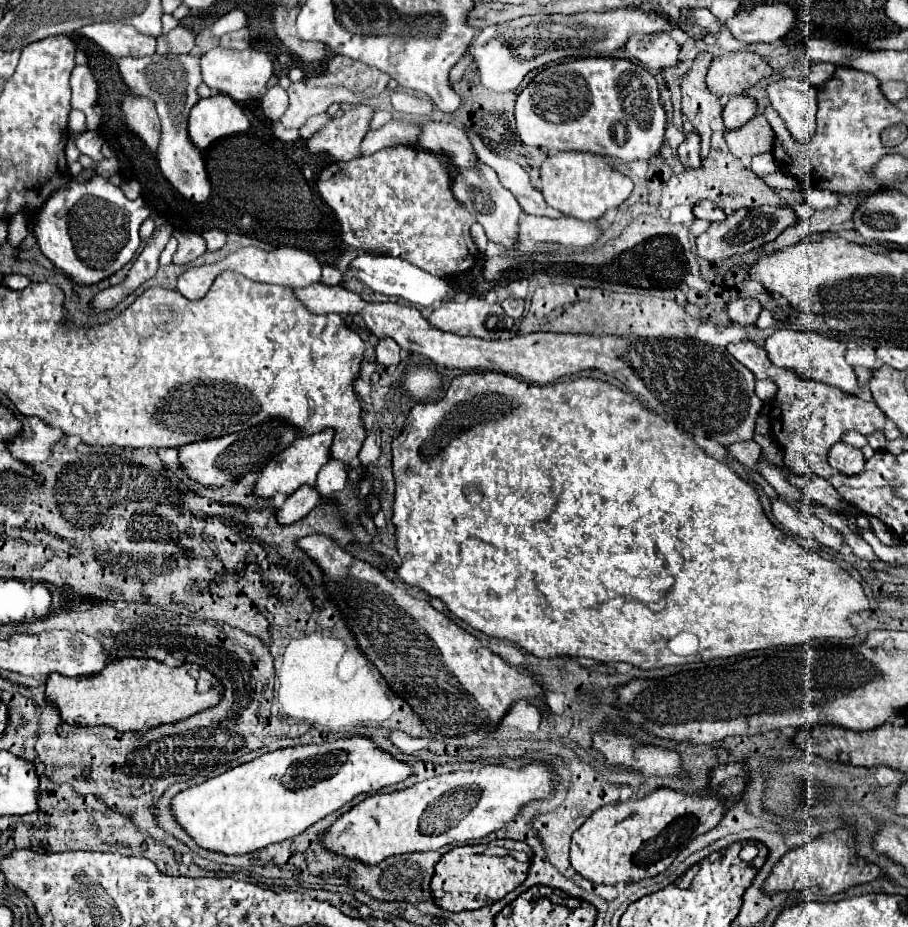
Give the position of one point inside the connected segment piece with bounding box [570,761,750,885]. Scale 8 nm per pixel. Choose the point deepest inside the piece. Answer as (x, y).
(630, 840)

